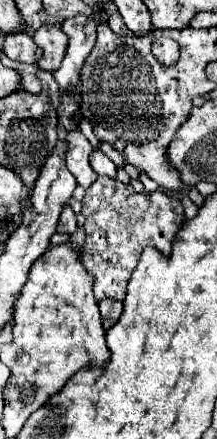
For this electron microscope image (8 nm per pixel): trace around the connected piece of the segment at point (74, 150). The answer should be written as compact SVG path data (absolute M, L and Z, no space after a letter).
M73 131L73 135L69 135L69 155L67 155L67 167L69 171L75 175L77 185L81 185L83 189L89 189L91 183L97 179L97 173L91 169L89 165L89 155L91 155L91 145L89 141L83 137L81 131Z

